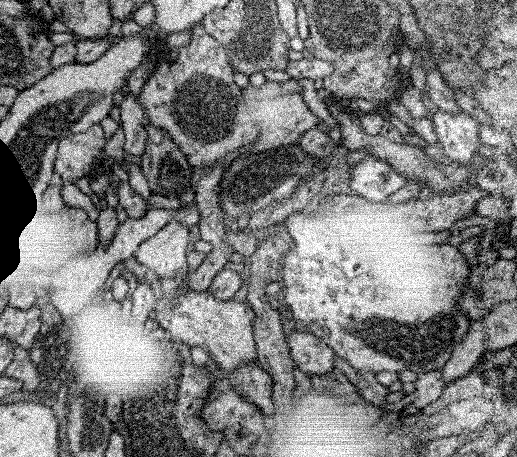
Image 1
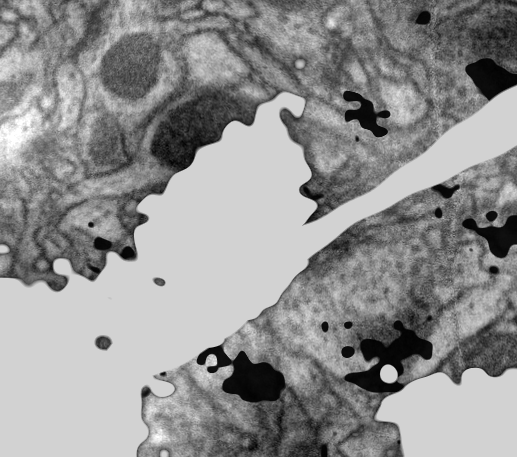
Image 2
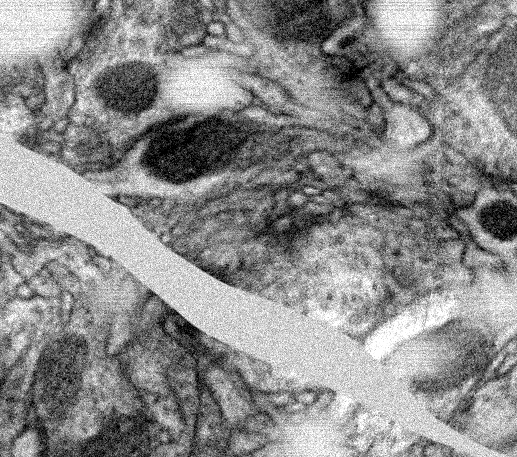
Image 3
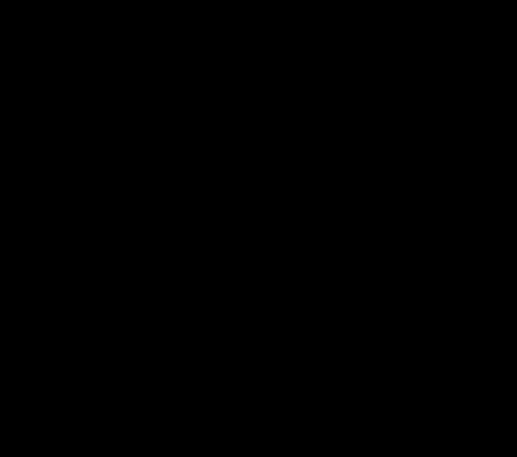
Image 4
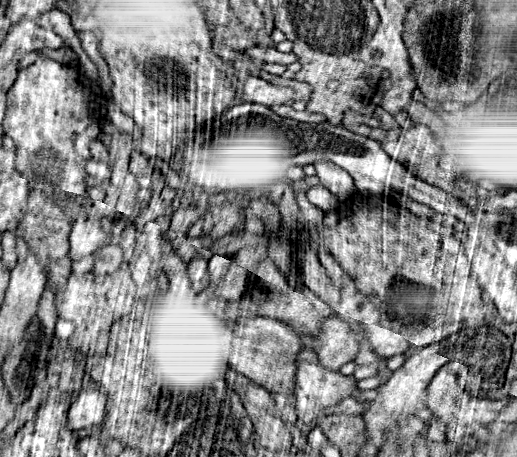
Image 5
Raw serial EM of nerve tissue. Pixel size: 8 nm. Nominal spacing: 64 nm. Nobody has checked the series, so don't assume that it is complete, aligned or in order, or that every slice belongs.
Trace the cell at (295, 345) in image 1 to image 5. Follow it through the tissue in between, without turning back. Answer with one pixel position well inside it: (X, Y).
(317, 389)

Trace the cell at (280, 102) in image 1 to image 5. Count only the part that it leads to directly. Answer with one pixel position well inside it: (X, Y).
(260, 91)

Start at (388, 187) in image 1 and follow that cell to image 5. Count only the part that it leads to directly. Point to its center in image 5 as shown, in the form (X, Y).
(336, 180)

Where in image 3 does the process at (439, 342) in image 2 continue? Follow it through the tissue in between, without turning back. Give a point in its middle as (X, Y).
(440, 310)

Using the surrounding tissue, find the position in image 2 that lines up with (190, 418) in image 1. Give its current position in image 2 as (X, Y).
(159, 427)

